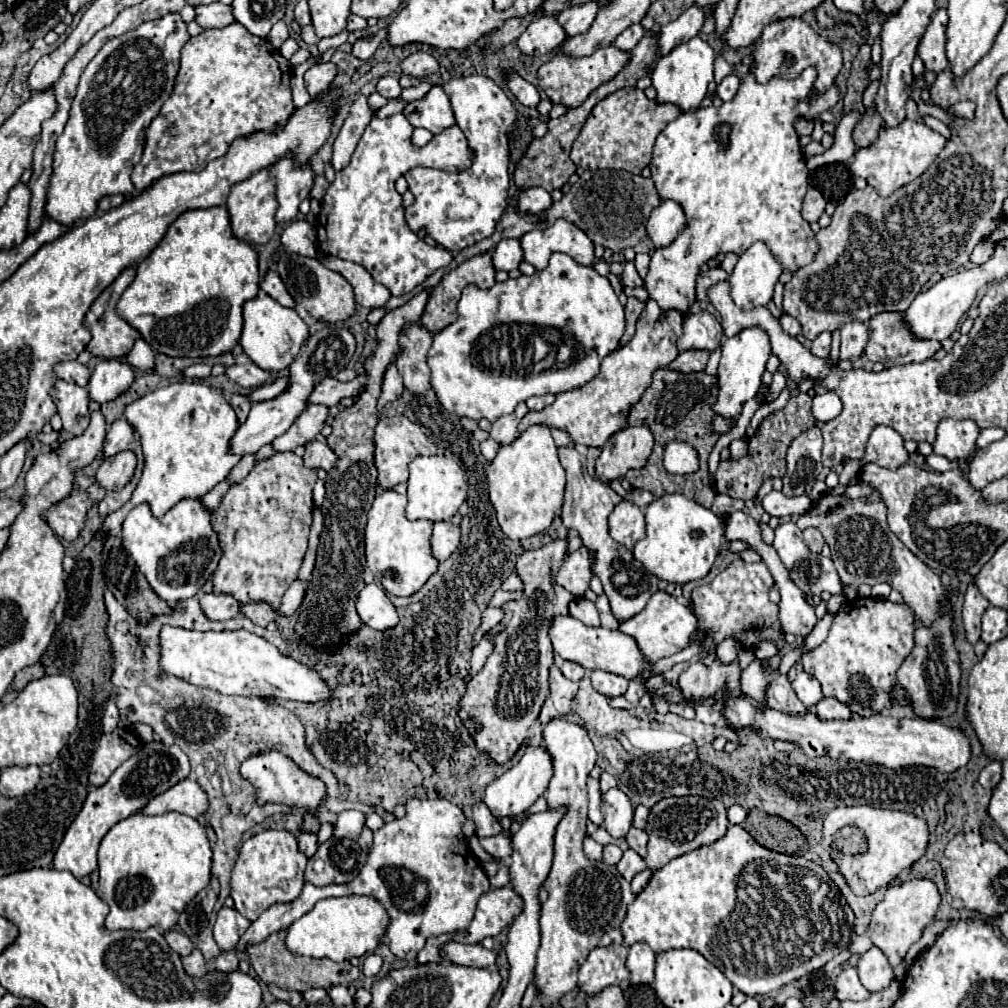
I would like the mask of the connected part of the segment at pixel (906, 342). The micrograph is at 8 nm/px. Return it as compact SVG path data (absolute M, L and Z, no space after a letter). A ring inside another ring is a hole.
M874 315L870 327L872 337L866 347L866 357L884 363L884 367L922 363L942 349L942 345L934 341L918 343L918 339L910 339L910 331L902 327L902 315Z

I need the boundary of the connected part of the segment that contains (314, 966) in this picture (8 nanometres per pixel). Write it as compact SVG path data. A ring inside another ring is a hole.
M280 929L272 935L268 935L262 943L250 943L246 945L246 953L250 957L250 965L254 967L256 975L264 981L264 983L272 983L280 989L286 991L298 991L304 993L310 987L322 987L322 989L330 989L334 985L348 985L352 981L356 981L360 977L360 967L350 965L350 961L342 961L342 963L334 963L330 959L312 959L312 957L300 957L294 955L286 949L286 929Z

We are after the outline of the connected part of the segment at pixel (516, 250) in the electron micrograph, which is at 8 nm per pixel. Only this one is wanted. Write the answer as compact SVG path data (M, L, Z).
M502 239L498 247L492 251L494 267L500 271L512 271L518 269L518 265L524 261L524 251L520 245L520 239Z

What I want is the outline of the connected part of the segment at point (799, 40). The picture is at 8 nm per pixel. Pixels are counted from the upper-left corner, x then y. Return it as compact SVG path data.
M788 17L788 19L778 19L770 23L760 37L758 49L752 53L752 57L746 61L750 69L754 69L754 75L760 83L772 79L774 75L786 75L788 79L798 75L804 67L816 65L818 67L818 79L814 83L816 91L828 89L838 71L842 69L842 51L838 45L816 33L802 17Z

